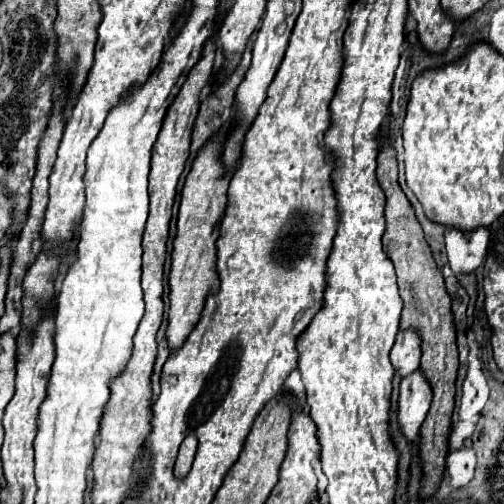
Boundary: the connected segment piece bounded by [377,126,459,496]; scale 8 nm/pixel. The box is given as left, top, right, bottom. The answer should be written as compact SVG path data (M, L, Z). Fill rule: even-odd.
M385 126L377 134L379 140L379 156L377 156L377 182L385 192L385 220L387 228L383 234L383 252L395 266L399 294L403 298L401 310L401 328L415 328L423 336L423 356L421 356L421 370L427 376L433 388L433 402L429 414L421 426L421 458L423 458L423 488L421 496L431 496L445 470L447 458L447 444L449 444L449 428L451 428L451 414L455 402L455 378L457 378L457 344L455 344L455 324L451 314L451 298L445 290L443 274L439 272L431 248L425 242L423 230L415 218L415 212L397 184L397 152L387 136Z

